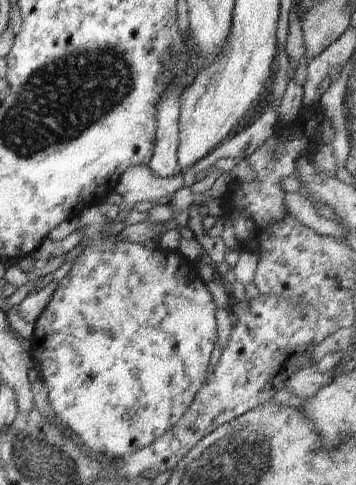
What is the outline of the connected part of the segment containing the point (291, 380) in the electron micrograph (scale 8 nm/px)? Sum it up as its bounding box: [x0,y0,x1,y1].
[284,365,334,398]

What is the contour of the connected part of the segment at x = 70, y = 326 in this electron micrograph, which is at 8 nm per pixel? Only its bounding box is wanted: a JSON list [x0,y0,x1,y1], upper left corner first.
[30,205,218,459]

